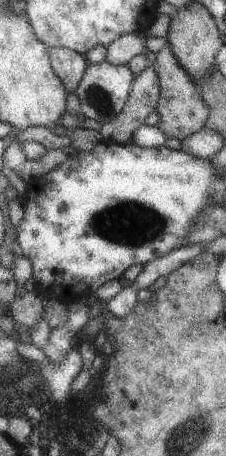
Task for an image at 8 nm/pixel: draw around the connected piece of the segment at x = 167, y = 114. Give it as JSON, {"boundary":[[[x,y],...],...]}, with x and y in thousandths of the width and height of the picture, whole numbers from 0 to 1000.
{"boundary":[[[739,99],[690,116],[686,132],[664,138],[664,145],[695,162],[704,193],[699,221],[681,239],[704,254],[704,265],[686,279],[726,292],[735,303],[774,300],[788,307],[898,281],[920,259],[916,228],[898,221],[863,178],[783,138]]]}

